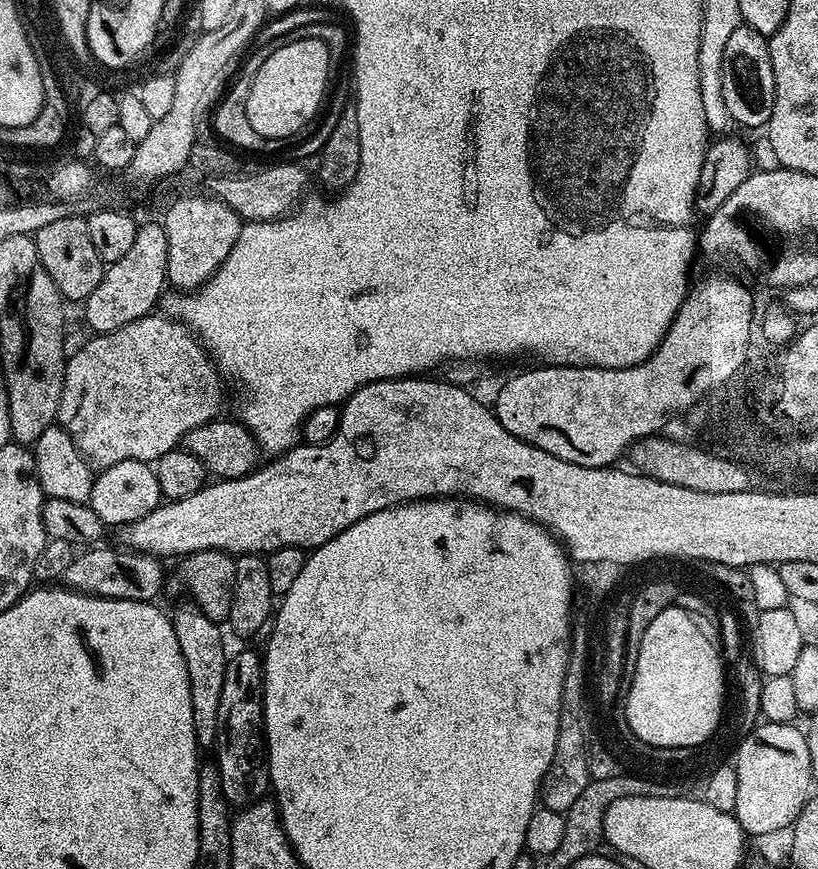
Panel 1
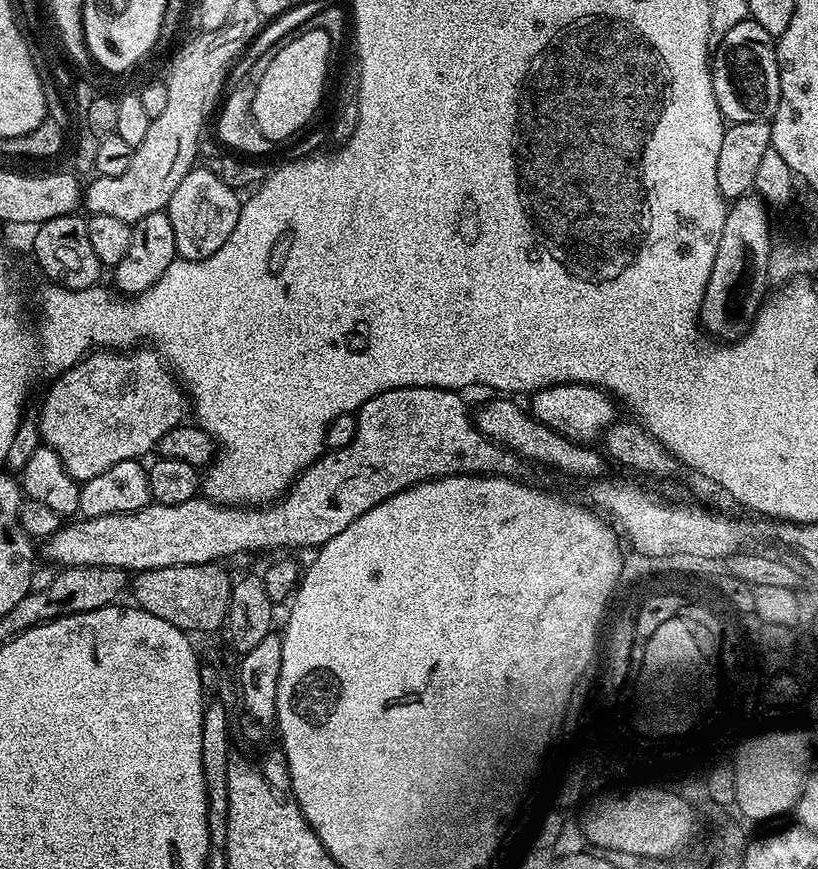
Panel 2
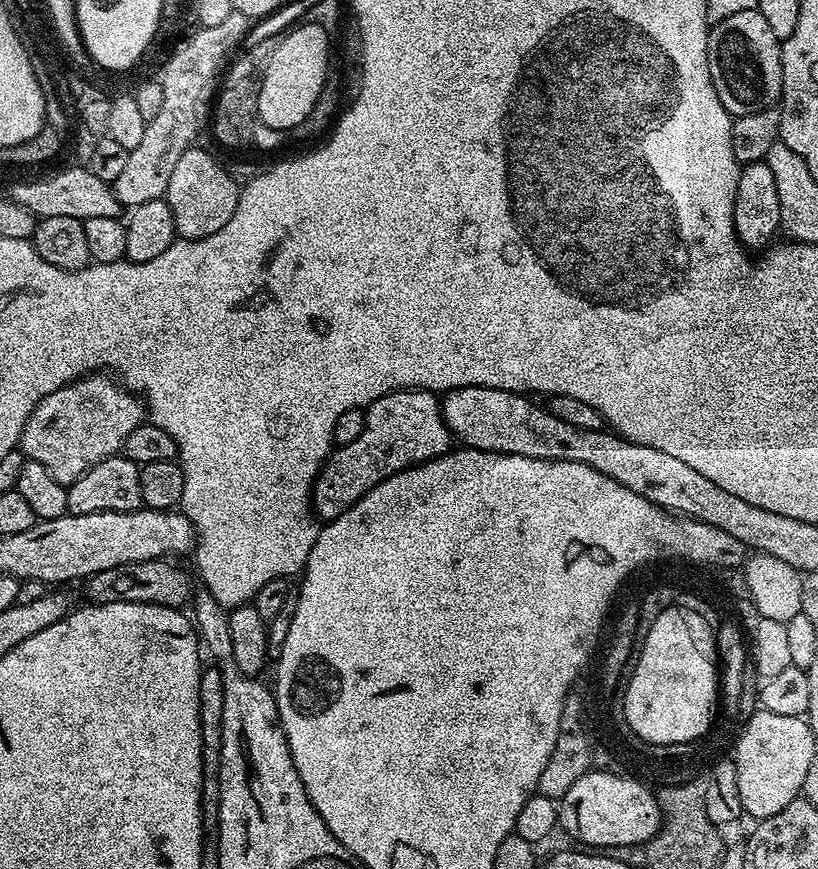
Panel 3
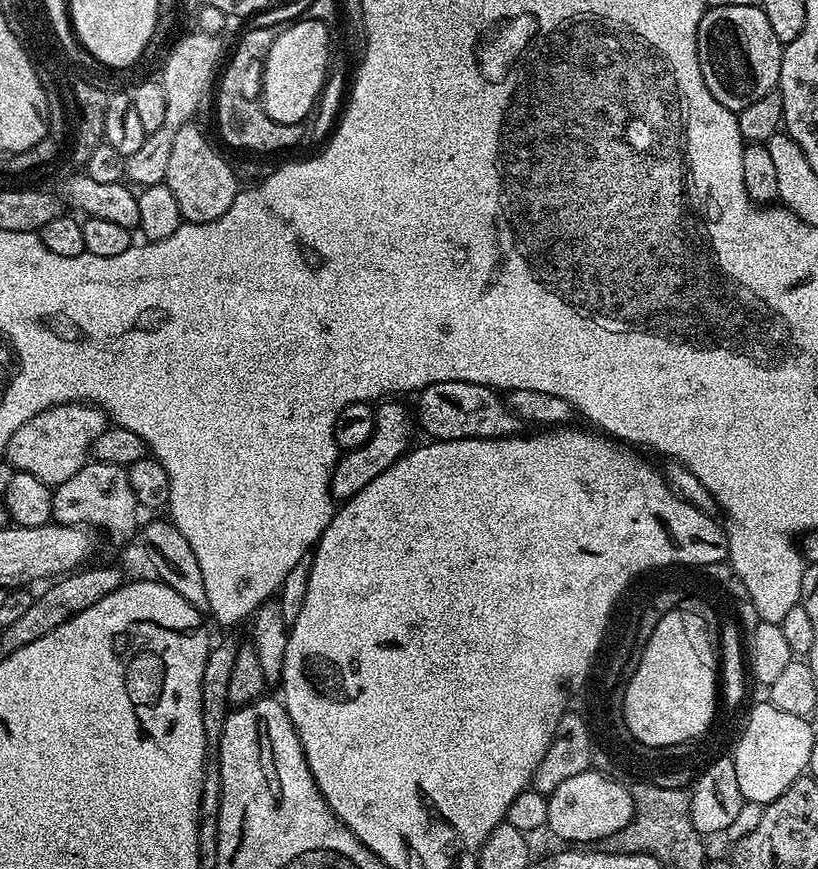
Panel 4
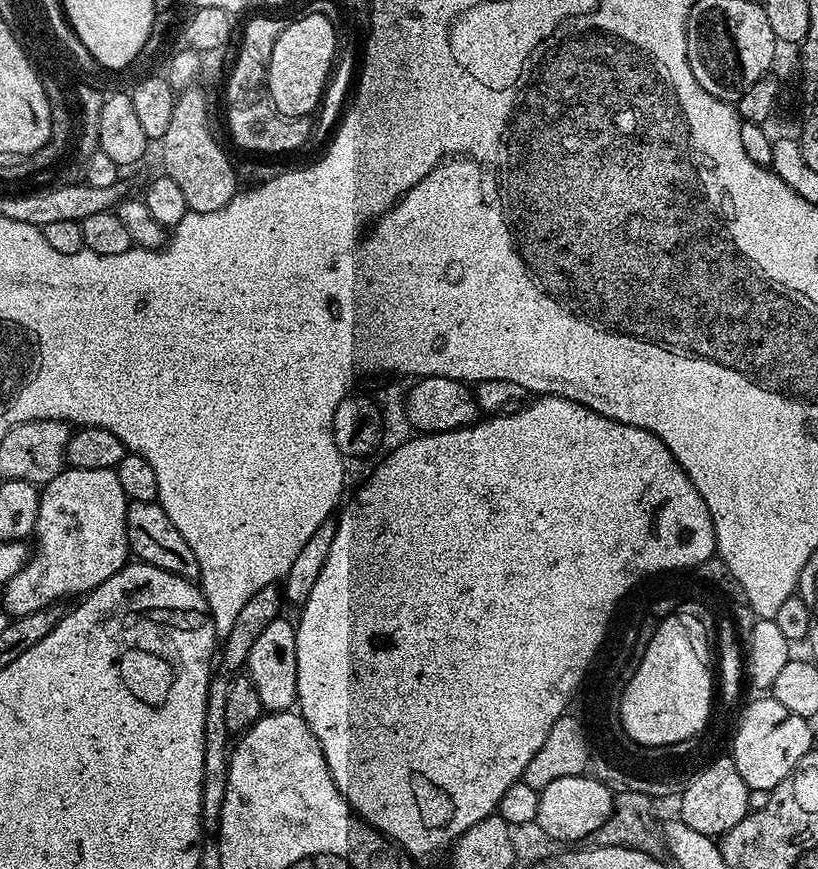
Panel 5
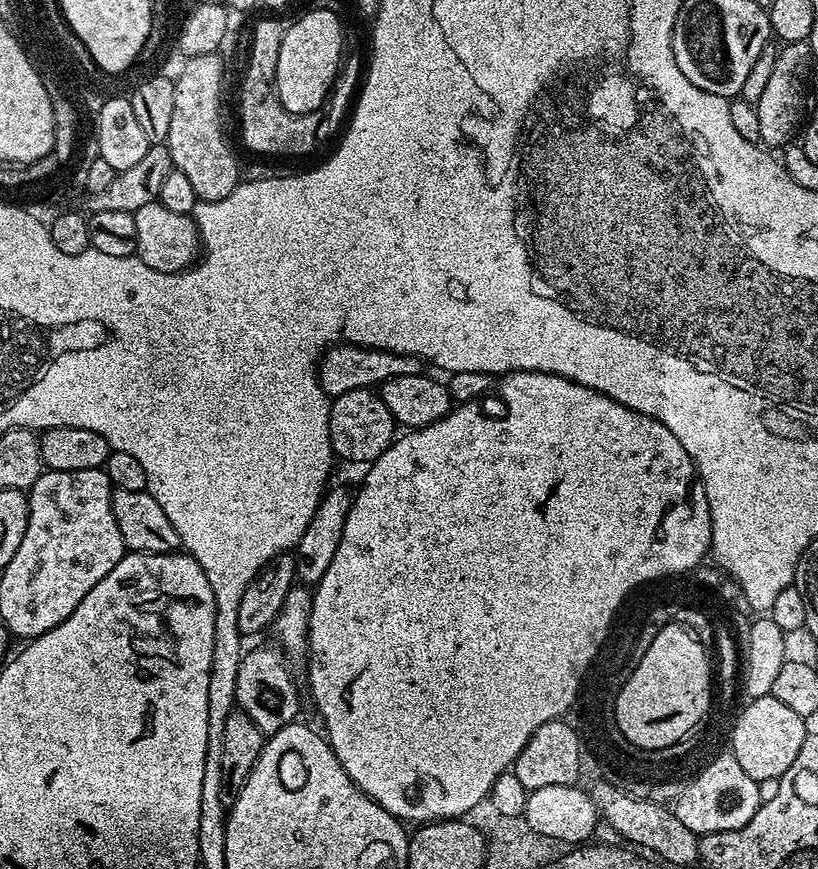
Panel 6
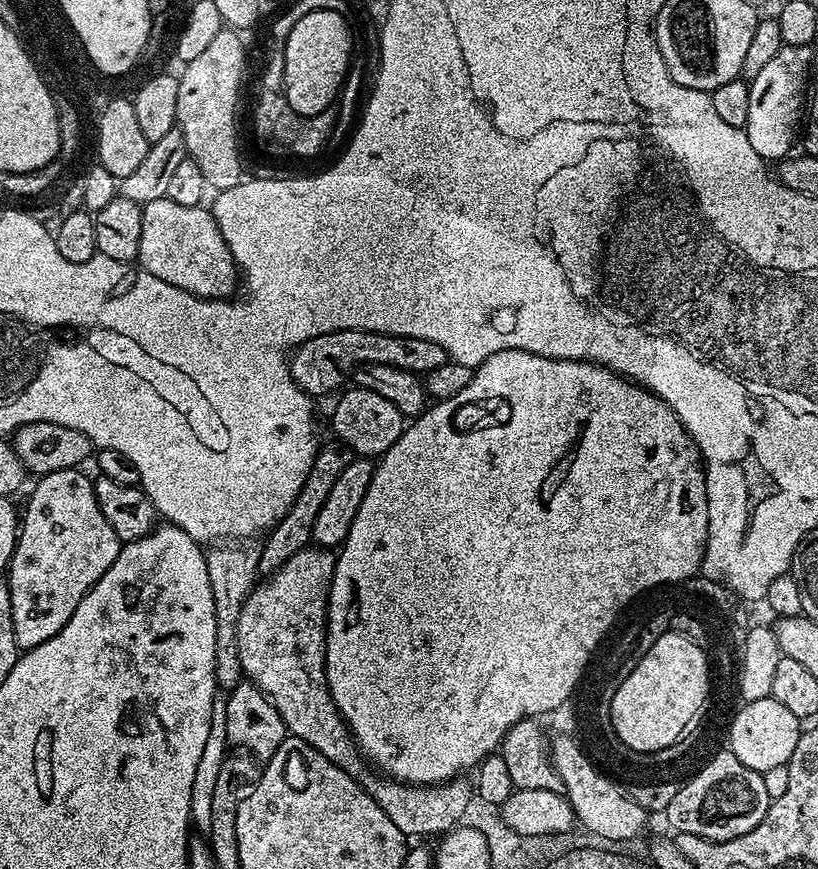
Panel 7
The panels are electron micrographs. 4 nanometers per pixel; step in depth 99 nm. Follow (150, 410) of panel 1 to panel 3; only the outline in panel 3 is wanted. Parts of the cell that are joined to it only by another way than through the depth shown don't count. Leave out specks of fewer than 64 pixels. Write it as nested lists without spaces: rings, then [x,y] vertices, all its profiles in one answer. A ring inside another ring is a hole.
[[[89,374],[62,385],[54,394],[46,394],[34,406],[18,448],[27,459],[46,466],[54,482],[67,486],[82,478],[86,470],[98,466],[98,462],[117,455],[126,438],[145,420],[146,408],[141,397],[129,392],[111,375]]]

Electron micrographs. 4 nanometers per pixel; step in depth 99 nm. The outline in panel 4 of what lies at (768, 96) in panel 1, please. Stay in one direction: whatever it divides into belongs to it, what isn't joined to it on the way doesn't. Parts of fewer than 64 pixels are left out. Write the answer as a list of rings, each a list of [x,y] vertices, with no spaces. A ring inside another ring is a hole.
[[[755,3],[750,6],[709,6],[705,8],[702,18],[698,22],[698,66],[702,66],[704,84],[710,90],[710,94],[714,94],[714,98],[718,98],[718,102],[722,102],[722,106],[726,106],[731,112],[738,114],[743,108],[750,106],[750,102],[758,102],[758,98],[766,98],[766,94],[773,92],[780,82],[780,63],[783,53],[780,40],[774,38],[774,29],[770,27],[770,21],[767,20],[763,10]]]

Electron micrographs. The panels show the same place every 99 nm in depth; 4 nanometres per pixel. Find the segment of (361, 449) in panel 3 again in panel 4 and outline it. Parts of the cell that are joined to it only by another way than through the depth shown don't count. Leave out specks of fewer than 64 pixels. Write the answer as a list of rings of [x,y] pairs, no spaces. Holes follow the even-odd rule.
[[[389,399],[376,408],[374,434],[370,434],[367,442],[361,448],[345,451],[337,459],[336,469],[332,472],[331,490],[337,501],[343,502],[349,500],[354,494],[358,494],[358,490],[362,490],[362,486],[374,482],[374,478],[378,478],[378,474],[382,474],[382,470],[386,470],[399,456],[409,451],[410,445],[413,443],[411,440],[414,416],[409,409],[407,412],[396,400],[399,399]]]

